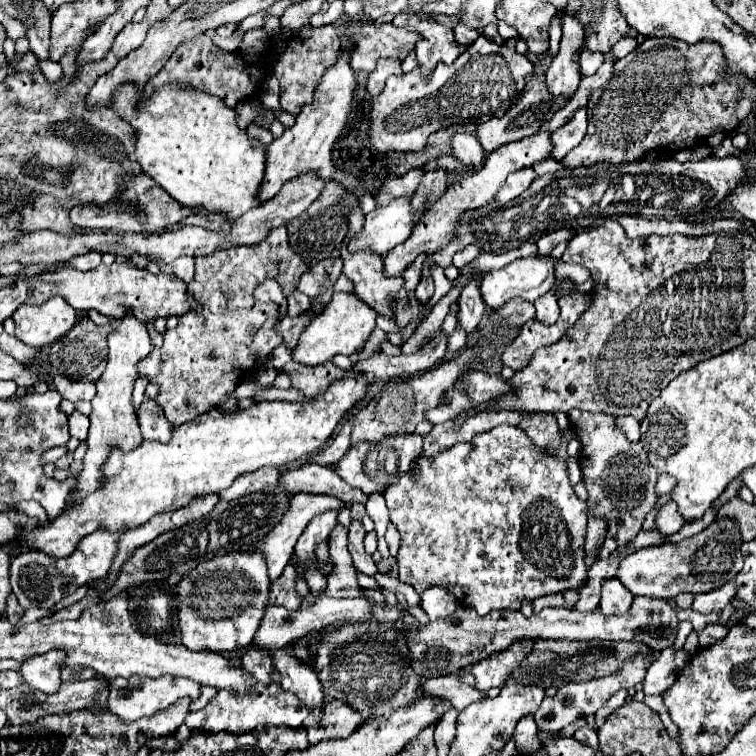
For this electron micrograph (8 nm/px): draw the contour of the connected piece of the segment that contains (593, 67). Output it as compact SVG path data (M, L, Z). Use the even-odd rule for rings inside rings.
M586 48L582 50L582 56L580 56L580 72L582 76L592 76L596 74L596 70L600 68L600 64L604 62L604 56L598 54L598 52L588 52Z

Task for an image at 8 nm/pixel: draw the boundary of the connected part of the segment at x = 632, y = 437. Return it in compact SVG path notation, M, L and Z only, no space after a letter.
M618 416L616 418L616 426L618 430L622 430L622 434L630 440L630 442L638 442L640 440L640 422L632 416Z

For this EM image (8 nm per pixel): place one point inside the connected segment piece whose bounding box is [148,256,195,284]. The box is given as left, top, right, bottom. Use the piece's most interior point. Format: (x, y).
(183, 267)

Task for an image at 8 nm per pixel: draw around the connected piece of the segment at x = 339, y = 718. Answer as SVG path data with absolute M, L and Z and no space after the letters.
M328 702L324 706L322 718L308 716L302 724L304 730L308 730L308 742L320 742L326 738L346 738L350 736L364 718L356 710L352 710L348 704L342 702Z

